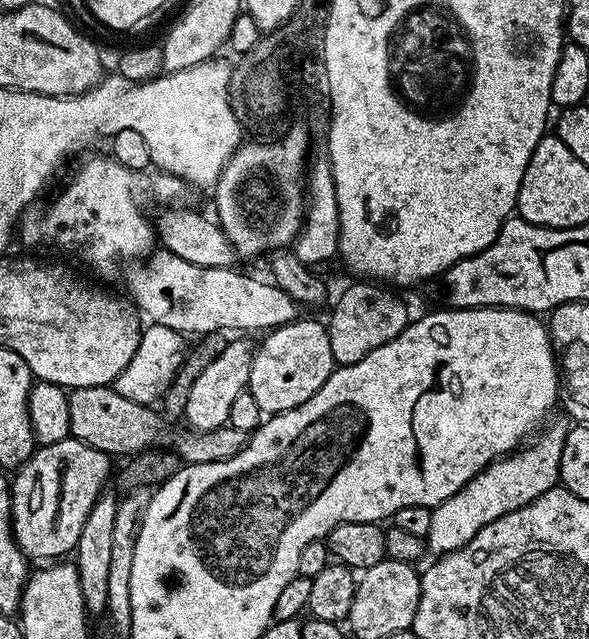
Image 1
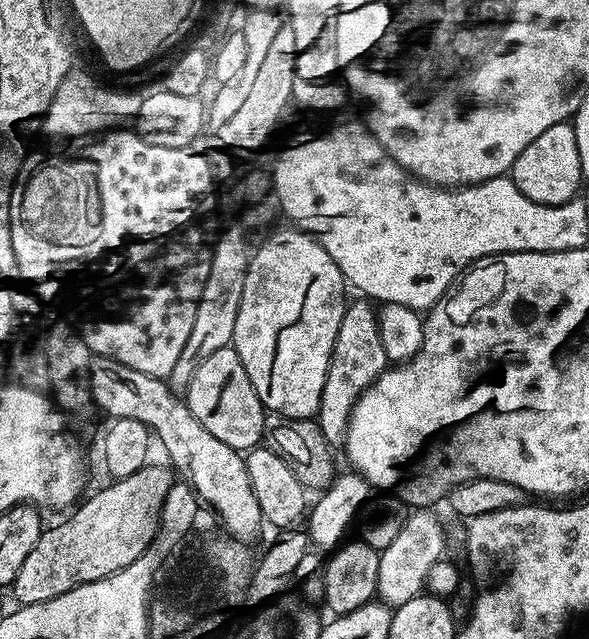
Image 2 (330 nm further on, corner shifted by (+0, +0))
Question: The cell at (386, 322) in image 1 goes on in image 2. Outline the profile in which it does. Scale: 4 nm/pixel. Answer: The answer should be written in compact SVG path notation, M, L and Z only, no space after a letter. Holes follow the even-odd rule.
M356 298L353 304L351 301L342 314L342 326L338 326L338 338L334 342L326 386L322 386L322 402L314 417L328 445L343 445L354 402L358 402L361 394L389 367L390 362L386 358L386 350L382 350L382 338L378 334L376 314L377 309L364 298Z

